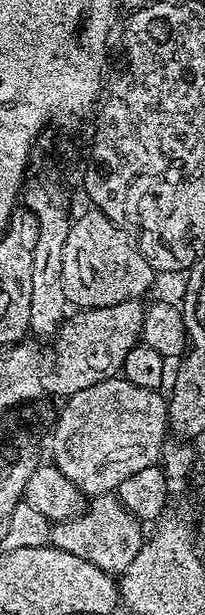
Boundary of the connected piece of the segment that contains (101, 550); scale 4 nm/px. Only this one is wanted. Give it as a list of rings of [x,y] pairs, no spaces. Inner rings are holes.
[[[117,493],[100,494],[87,505],[86,511],[80,516],[53,523],[50,542],[64,552],[72,552],[72,556],[80,556],[80,560],[96,564],[96,568],[104,572],[120,576],[126,571],[126,566],[136,556],[136,552],[140,552],[144,541],[142,530],[143,523],[124,508]]]

